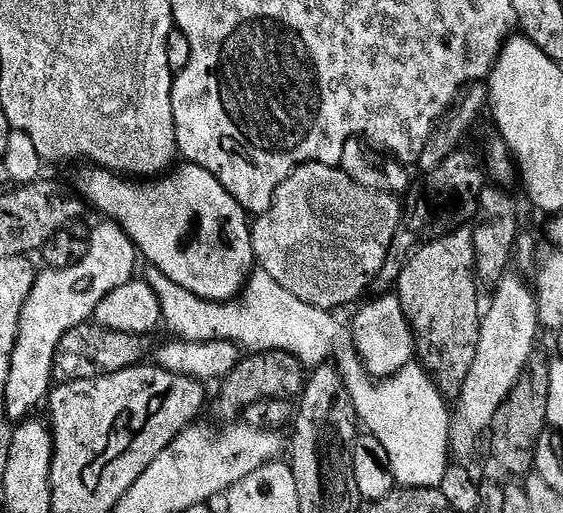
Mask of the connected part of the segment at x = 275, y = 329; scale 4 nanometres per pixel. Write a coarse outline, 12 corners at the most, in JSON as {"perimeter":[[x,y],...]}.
{"perimeter":[[160,269],[144,279],[179,340],[332,357],[395,485],[441,488],[447,397],[421,363],[366,371],[333,311],[250,273],[202,300]]}

